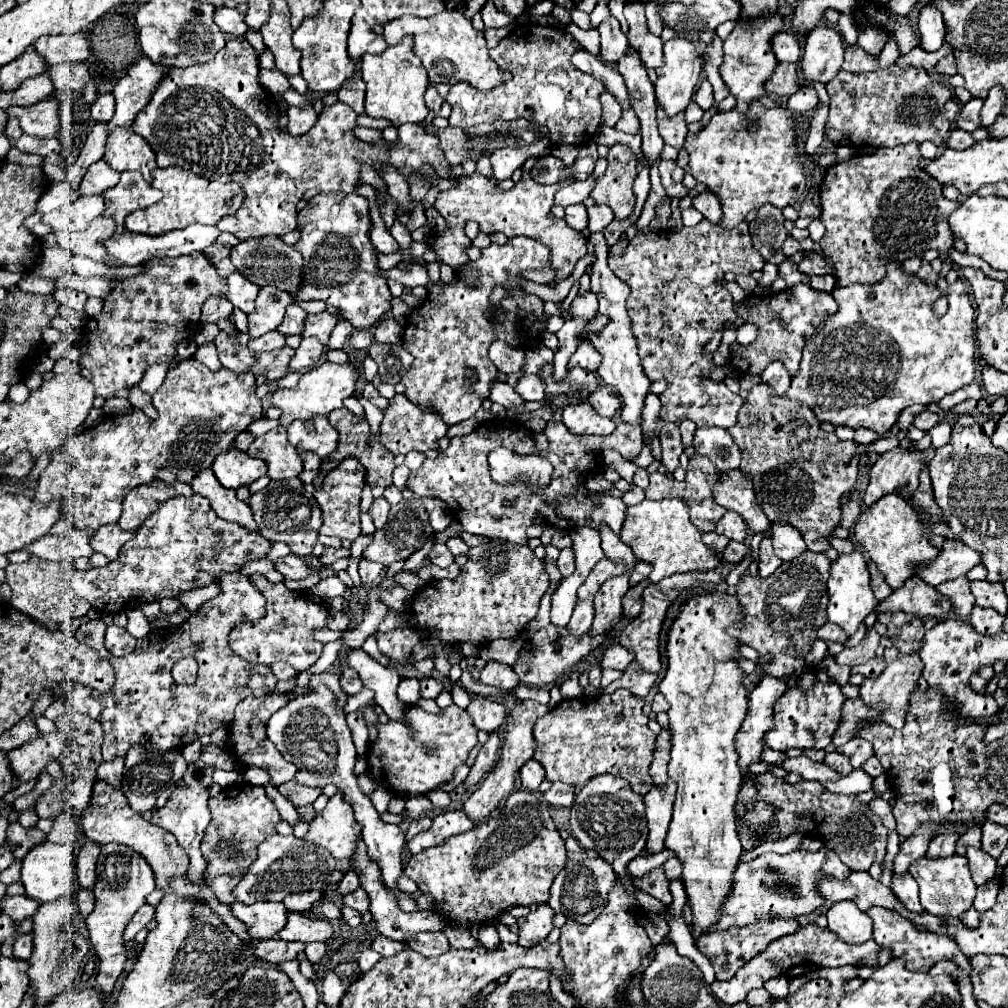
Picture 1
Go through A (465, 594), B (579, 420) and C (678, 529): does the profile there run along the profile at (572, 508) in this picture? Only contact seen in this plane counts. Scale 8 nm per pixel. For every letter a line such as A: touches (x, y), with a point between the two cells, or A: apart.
A: touches (509, 541)
B: touches (589, 434)
C: touches (623, 520)

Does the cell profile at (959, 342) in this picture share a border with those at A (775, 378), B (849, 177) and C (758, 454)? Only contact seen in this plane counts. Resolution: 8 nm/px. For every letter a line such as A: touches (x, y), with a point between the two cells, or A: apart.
A: touches (788, 387)
B: touches (876, 281)
C: touches (806, 406)

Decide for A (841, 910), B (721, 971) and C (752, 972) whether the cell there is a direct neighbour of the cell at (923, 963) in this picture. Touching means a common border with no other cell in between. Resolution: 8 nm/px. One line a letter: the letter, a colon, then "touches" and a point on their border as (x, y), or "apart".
A: touches (872, 924)
B: apart
C: touches (876, 943)

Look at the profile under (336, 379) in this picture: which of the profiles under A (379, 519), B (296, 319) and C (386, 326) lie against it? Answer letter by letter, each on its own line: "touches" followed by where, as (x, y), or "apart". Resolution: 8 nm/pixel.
A: apart
B: apart
C: apart

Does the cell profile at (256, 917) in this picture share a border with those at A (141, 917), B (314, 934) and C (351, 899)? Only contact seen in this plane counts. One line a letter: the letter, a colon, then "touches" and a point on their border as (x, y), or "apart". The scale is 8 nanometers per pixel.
A: apart
B: touches (284, 925)
C: apart

